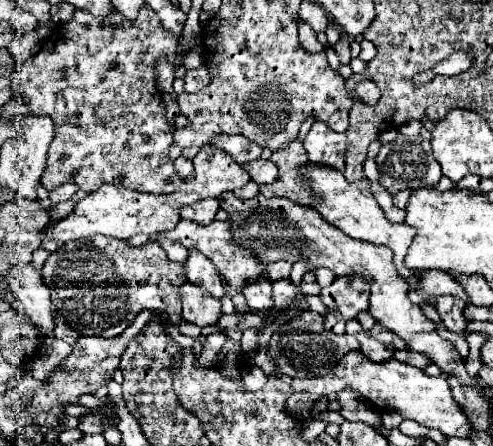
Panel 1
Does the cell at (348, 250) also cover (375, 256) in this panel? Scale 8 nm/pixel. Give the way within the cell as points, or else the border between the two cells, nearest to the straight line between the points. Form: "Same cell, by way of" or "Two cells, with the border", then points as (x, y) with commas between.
Same cell, by way of (361, 250)

